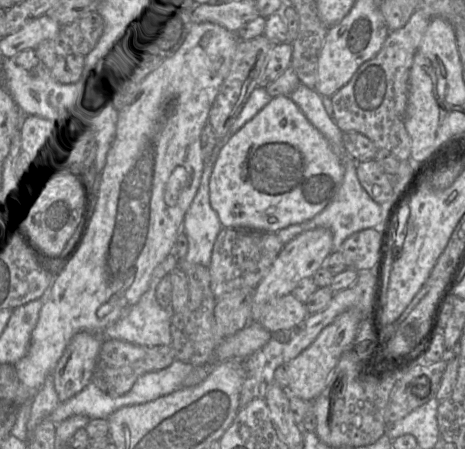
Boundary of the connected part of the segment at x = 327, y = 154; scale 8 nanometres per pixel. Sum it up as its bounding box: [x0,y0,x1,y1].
[209,95,344,233]

